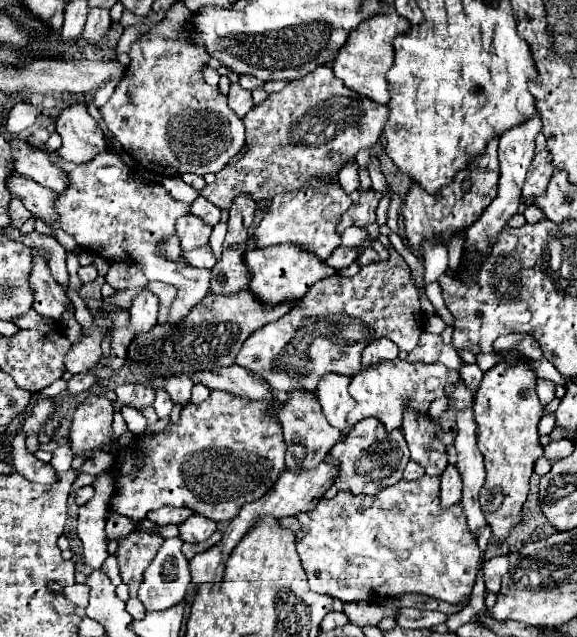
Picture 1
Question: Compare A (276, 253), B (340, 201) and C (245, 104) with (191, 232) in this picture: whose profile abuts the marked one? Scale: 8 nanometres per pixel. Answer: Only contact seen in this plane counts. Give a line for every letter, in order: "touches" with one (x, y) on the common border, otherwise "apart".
A: apart
B: apart
C: apart

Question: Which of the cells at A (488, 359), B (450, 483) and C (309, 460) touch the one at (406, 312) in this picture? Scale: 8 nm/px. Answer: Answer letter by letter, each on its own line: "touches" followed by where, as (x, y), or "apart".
A: apart
B: apart
C: touches (302, 390)

